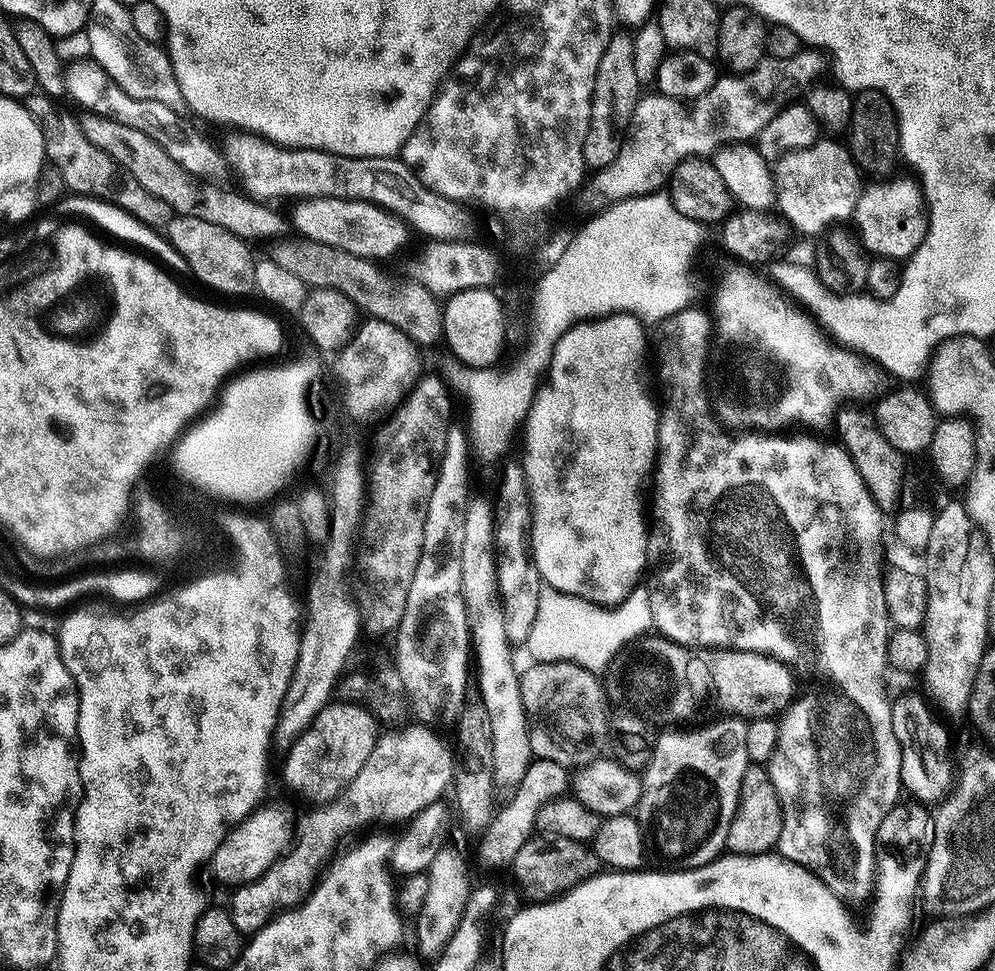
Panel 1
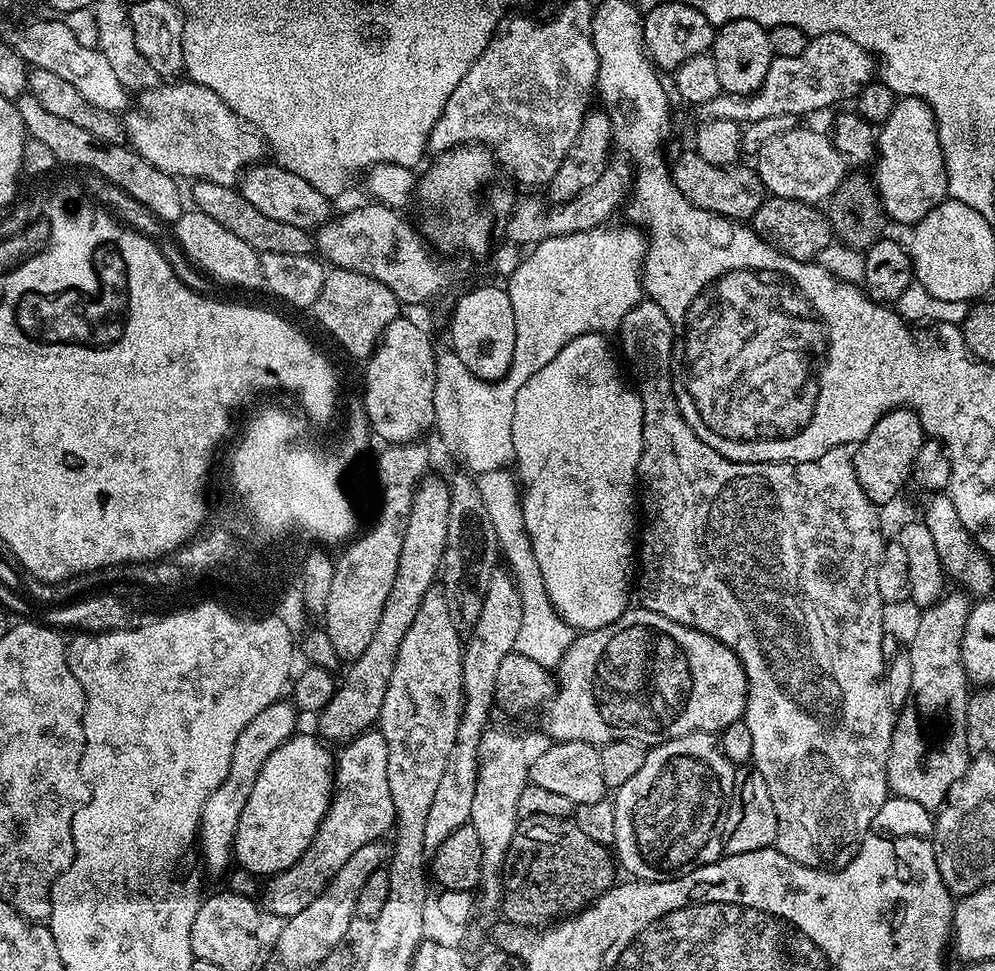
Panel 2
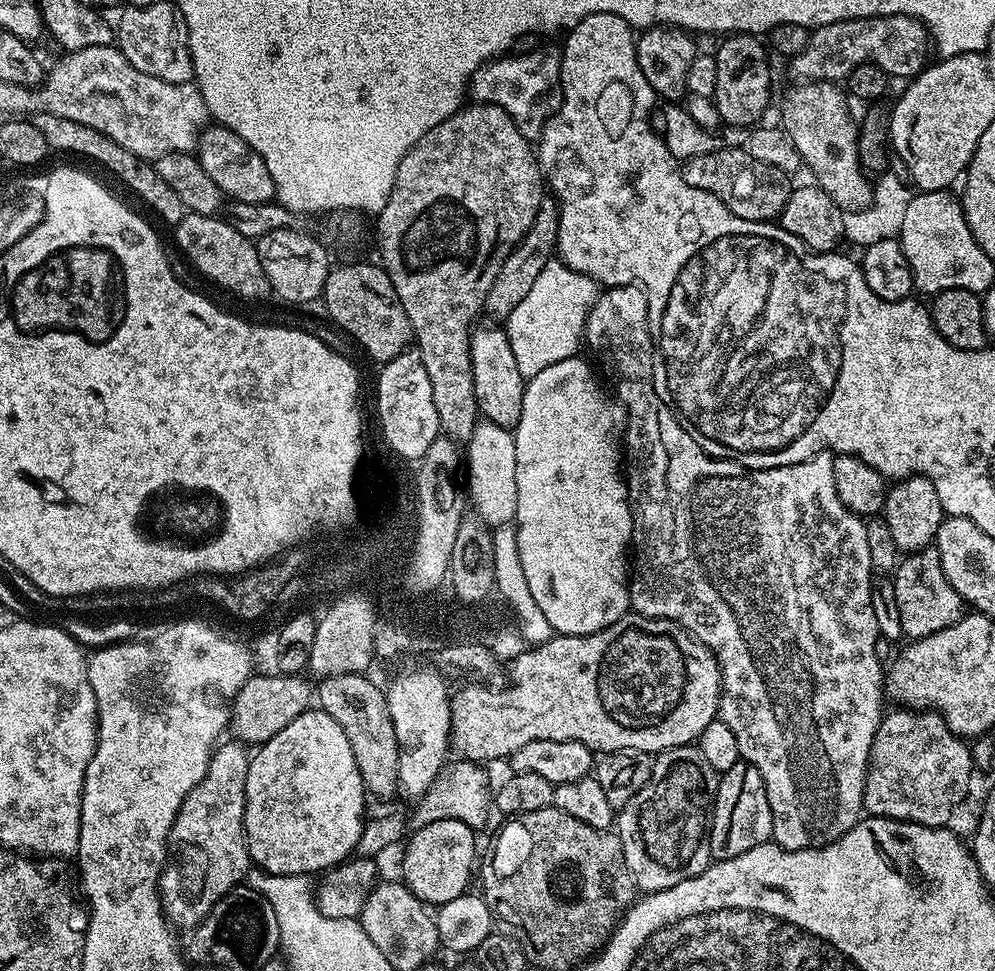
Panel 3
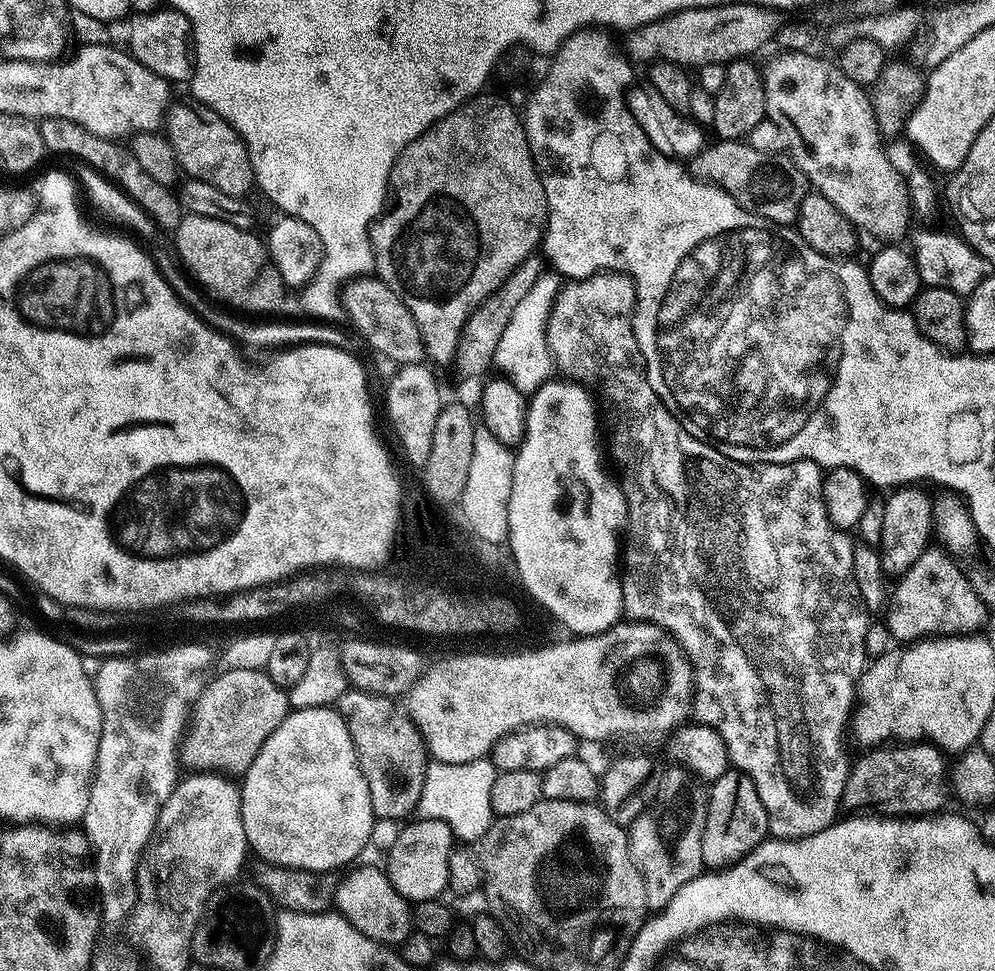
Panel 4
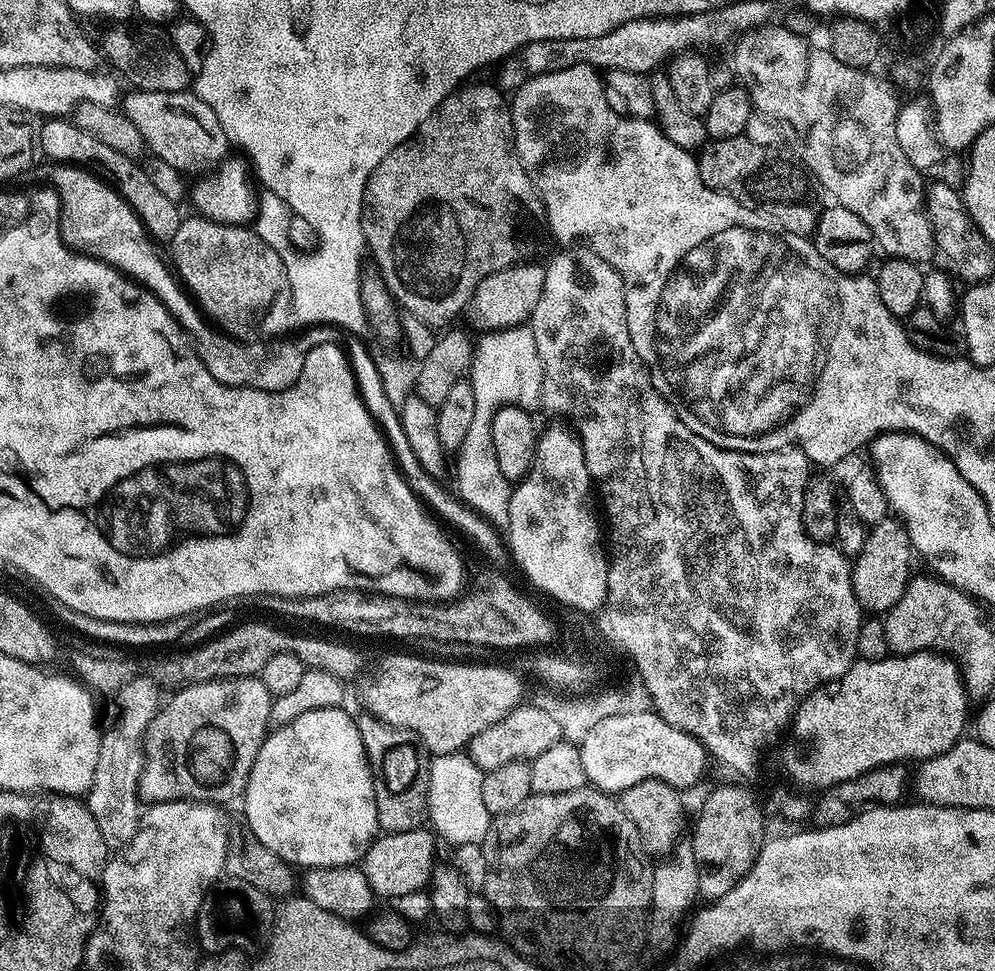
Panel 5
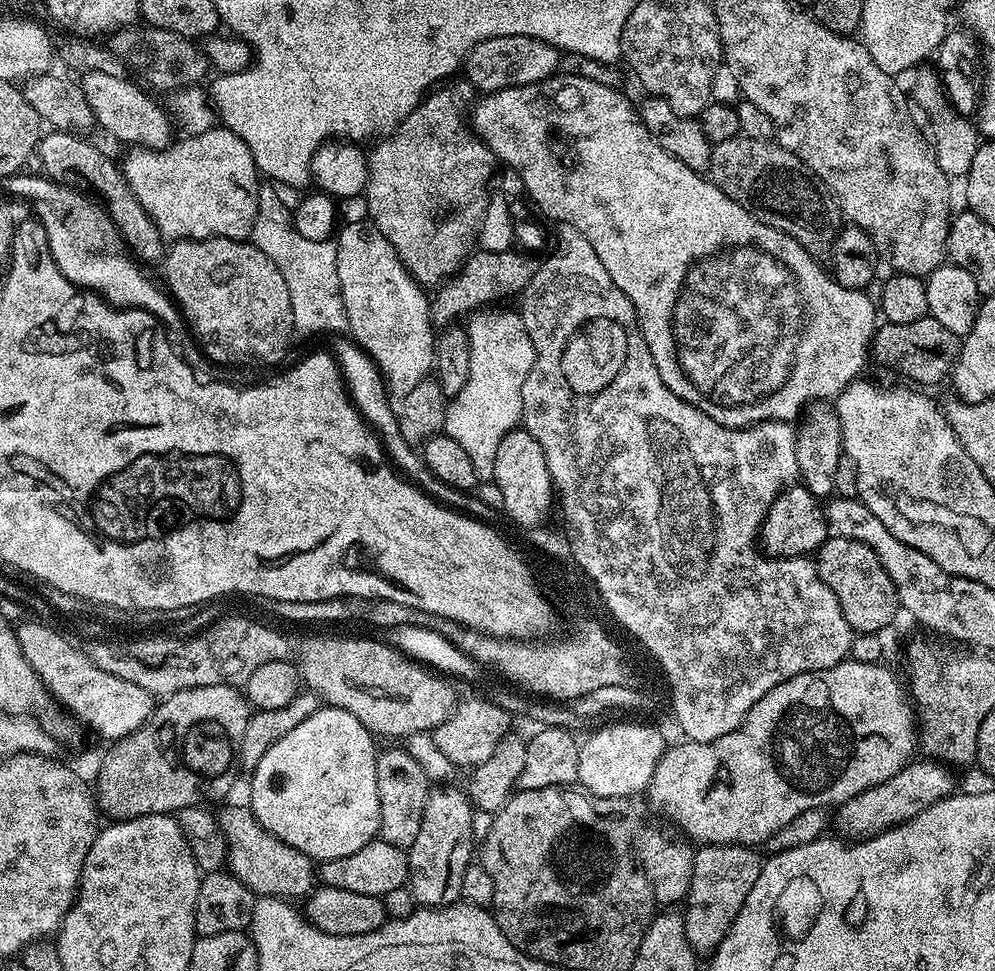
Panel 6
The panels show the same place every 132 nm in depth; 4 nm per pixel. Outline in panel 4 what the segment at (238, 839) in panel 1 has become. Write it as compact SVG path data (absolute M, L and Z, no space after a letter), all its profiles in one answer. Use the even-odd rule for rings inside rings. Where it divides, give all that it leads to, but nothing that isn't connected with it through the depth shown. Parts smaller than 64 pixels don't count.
M335 707L326 708L298 708L289 711L287 718L280 723L278 730L266 738L262 750L254 758L254 762L242 777L240 790L240 809L242 810L242 826L248 839L248 847L253 853L257 852L259 859L268 864L276 864L278 867L294 867L310 872L331 873L334 868L340 868L343 864L351 865L356 855L368 844L372 836L372 803L370 802L370 790L366 786L366 778L360 769L360 763L356 757L356 747L350 738L348 723L343 715Z

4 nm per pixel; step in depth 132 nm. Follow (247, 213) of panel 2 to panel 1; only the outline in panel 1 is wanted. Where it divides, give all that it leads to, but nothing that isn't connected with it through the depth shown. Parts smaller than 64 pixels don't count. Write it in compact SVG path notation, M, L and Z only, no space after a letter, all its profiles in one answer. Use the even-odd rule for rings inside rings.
M286 236L271 244L269 259L285 267L301 278L310 288L332 288L340 290L356 303L359 311L371 319L388 321L402 330L419 347L426 348L443 335L443 309L439 299L425 288L420 280L389 279L375 261L348 254L338 247L326 246L301 236Z

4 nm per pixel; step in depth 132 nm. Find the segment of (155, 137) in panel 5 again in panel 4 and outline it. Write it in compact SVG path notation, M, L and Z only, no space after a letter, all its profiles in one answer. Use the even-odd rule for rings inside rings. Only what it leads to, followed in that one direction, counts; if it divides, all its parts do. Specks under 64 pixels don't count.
M199 102L191 103L169 103L162 125L168 142L173 148L173 154L176 156L179 171L185 177L208 182L225 194L247 197L247 192L253 191L254 177L250 154L242 138L218 113L210 110L210 106Z

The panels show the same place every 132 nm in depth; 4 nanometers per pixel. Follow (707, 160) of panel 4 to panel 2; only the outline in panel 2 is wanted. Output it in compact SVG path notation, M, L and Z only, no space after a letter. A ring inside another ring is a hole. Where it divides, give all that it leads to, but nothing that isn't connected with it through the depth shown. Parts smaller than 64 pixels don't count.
M688 150L682 153L676 161L674 159L671 161L670 171L674 186L678 186L678 190L682 190L682 194L694 206L702 210L710 210L719 216L727 216L730 220L748 222L758 210L758 206L762 206L766 193L764 183L760 181L755 167L740 167L714 166L706 162L706 158L699 156L696 151Z

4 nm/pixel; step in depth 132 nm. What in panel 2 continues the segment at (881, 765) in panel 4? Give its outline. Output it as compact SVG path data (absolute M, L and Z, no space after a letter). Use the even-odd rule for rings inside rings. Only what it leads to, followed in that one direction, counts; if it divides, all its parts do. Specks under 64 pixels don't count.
M949 591L941 596L937 604L932 604L919 613L920 621L912 632L912 641L906 645L910 658L910 694L907 704L899 709L896 716L890 754L886 762L889 793L910 798L910 802L918 802L918 806L929 810L943 808L949 790L954 782L958 782L958 778L962 778L962 774L966 774L970 763L966 742L966 706L970 695L970 681L960 661L960 639L968 621L970 600L963 591L955 591Z

